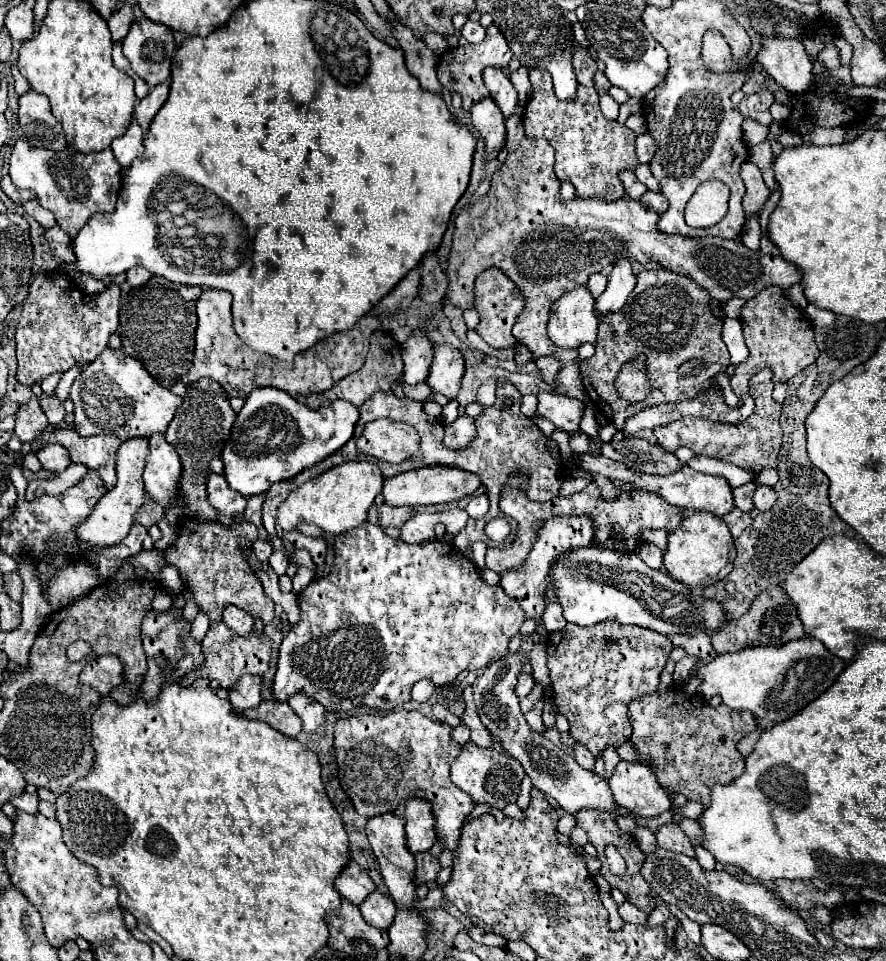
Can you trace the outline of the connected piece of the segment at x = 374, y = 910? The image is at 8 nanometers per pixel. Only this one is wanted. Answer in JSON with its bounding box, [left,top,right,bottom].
[358,891,396,929]

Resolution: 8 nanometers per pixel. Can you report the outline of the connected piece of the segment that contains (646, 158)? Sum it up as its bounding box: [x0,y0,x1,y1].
[636,133,656,163]

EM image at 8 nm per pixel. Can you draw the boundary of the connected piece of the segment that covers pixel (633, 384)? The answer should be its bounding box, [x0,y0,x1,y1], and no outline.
[616,357,650,401]

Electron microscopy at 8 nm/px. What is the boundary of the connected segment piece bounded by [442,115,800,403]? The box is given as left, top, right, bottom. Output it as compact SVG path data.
M518 115L506 119L506 129L508 157L492 175L488 193L476 203L466 205L456 217L446 269L448 289L442 303L450 301L460 309L474 308L474 281L482 271L496 267L508 275L524 299L524 311L514 325L514 337L534 353L534 359L552 355L564 363L564 370L557 376L560 384L554 389L559 395L590 403L574 359L578 351L560 349L546 337L550 305L574 287L586 285L588 275L614 265L620 257L638 263L656 261L664 269L692 279L720 303L732 297L752 299L770 285L788 289L800 283L800 271L790 261L780 259L780 255L750 251L742 243L720 237L688 239L680 235L660 235L656 227L660 215L640 201L628 197L618 201L562 199L560 179L552 171L554 149L550 143L546 139L528 137Z

